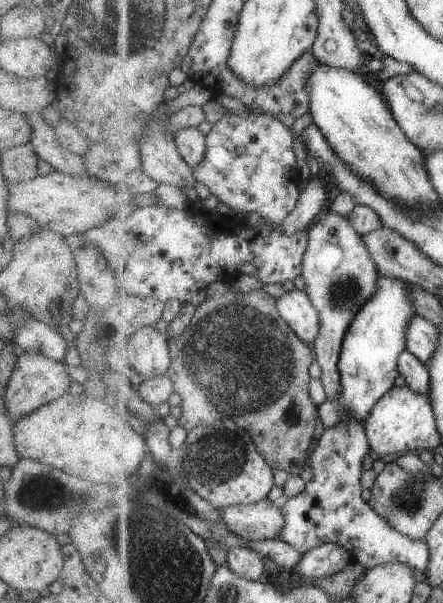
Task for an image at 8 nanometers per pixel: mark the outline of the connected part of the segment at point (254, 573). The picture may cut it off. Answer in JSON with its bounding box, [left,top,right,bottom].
[227,546,268,582]

